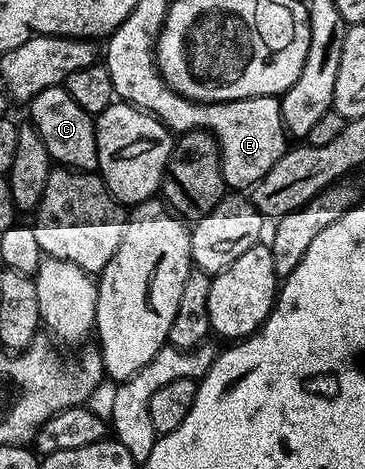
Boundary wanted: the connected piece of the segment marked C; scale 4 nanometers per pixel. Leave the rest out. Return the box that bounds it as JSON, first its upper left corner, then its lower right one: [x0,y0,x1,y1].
[28,86,98,173]

